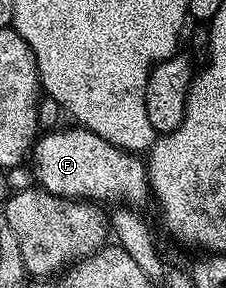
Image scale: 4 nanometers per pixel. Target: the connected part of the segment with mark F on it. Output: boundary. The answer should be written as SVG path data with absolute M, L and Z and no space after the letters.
M78 125L72 126L73 129L67 131L61 131L62 129L52 129L48 130L46 133L40 134L36 138L35 146L33 148L33 160L35 159L35 175L39 180L37 180L38 186L42 190L53 192L55 195L64 196L66 199L85 199L88 201L104 201L103 199L121 199L117 201L124 201L129 205L138 205L143 198L148 198L149 195L149 184L147 181L147 169L144 160L140 158L138 154L123 151L120 147L115 147L109 141L105 141L101 137L97 137L97 133L92 131L86 131L85 128Z

